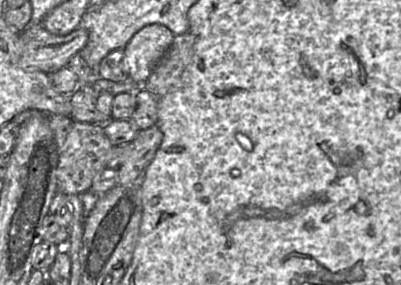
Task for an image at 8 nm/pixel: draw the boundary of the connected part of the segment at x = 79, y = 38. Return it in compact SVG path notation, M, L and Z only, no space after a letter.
M30 23L20 32L18 65L26 71L43 71L50 75L66 67L87 40L88 31L81 27L59 36L48 32L42 24Z

